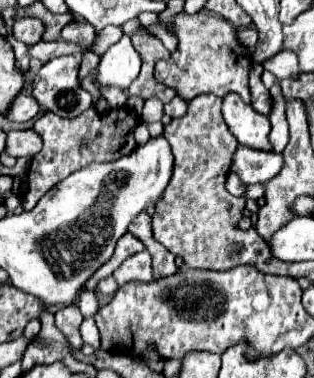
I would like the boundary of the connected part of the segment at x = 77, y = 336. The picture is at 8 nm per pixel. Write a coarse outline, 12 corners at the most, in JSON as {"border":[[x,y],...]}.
{"border":[[75,304],[55,312],[55,326],[75,350],[83,316]]}

